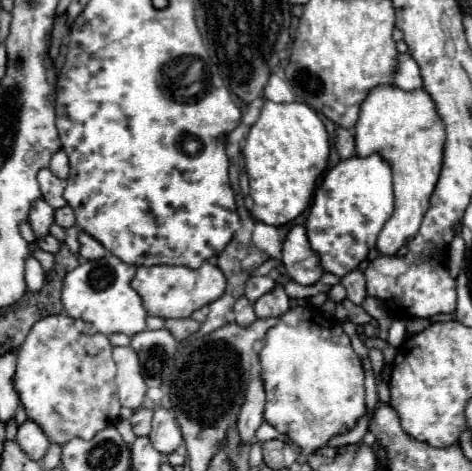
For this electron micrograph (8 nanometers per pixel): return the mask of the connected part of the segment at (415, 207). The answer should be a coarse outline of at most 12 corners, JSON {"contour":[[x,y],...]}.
{"contour":[[376,85],[356,155],[392,165],[380,255],[418,233],[446,141],[424,89]]}

